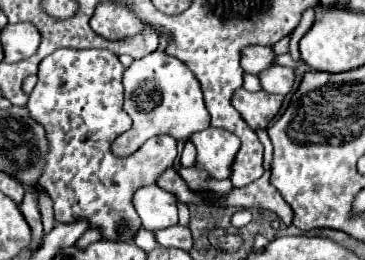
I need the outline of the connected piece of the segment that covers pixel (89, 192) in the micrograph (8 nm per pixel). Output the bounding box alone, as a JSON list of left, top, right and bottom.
[28,48,176,242]

